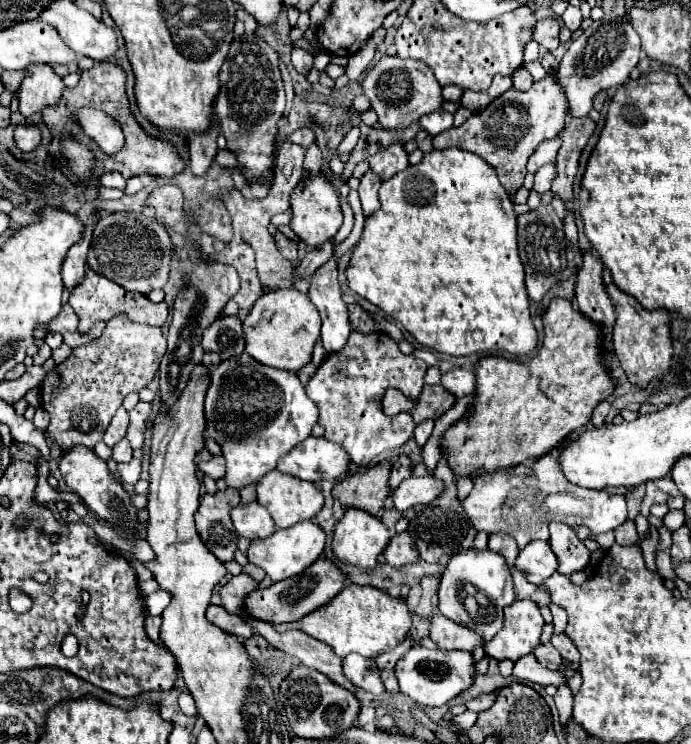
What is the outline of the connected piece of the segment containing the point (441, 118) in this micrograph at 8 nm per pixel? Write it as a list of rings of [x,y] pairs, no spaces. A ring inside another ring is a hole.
[[[436,110],[436,112],[424,114],[424,116],[420,118],[420,126],[422,126],[430,136],[436,136],[436,134],[452,128],[452,114],[446,112],[446,110]]]

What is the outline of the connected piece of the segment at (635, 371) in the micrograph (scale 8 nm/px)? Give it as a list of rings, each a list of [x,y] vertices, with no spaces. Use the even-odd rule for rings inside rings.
[[[608,286],[608,294],[618,312],[614,332],[612,332],[612,350],[624,368],[630,384],[646,390],[650,382],[660,380],[670,372],[672,366],[672,334],[670,334],[670,314],[664,308],[646,310],[632,296],[624,294],[618,286]]]

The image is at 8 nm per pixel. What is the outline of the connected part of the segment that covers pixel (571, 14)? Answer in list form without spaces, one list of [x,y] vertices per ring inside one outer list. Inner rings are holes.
[[[568,6],[568,8],[566,8],[566,12],[562,14],[562,20],[564,20],[566,28],[568,28],[570,32],[574,32],[574,30],[580,26],[580,22],[582,22],[580,8],[576,8],[576,6]]]

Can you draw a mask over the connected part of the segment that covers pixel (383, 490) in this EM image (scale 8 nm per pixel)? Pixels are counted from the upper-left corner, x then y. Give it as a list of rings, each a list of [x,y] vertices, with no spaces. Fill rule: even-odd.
[[[388,460],[346,476],[332,488],[332,496],[338,498],[344,506],[362,508],[374,516],[384,508],[388,496],[388,478],[392,464]]]

